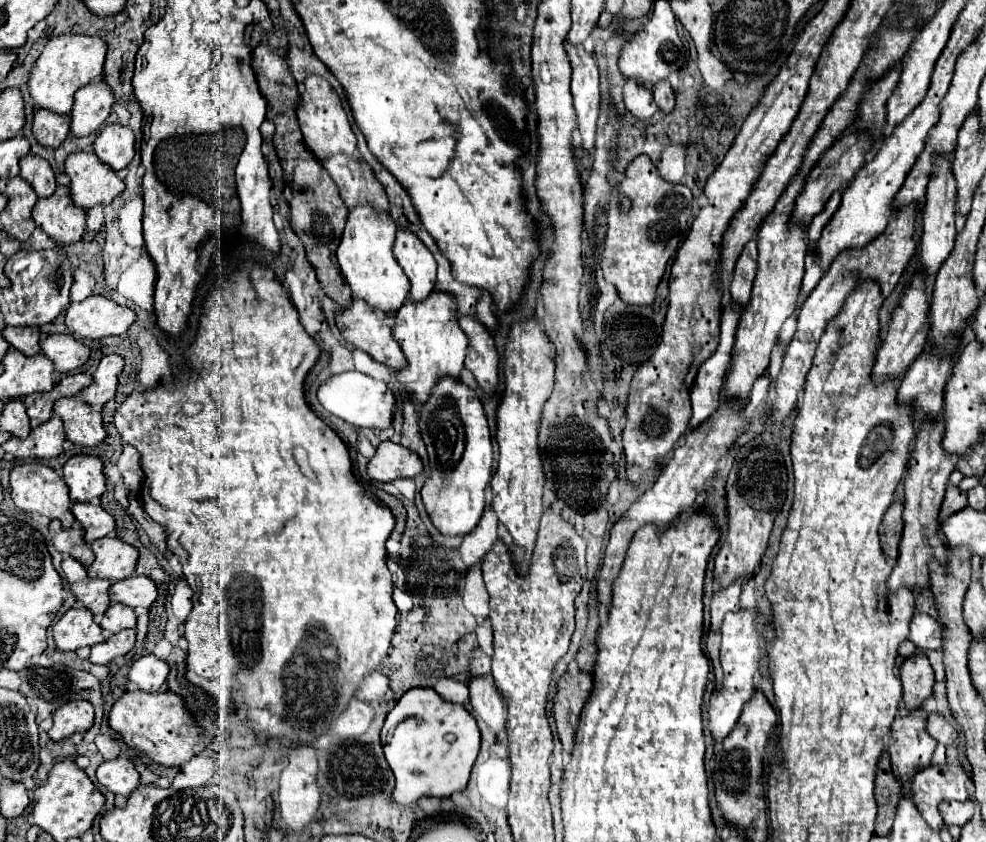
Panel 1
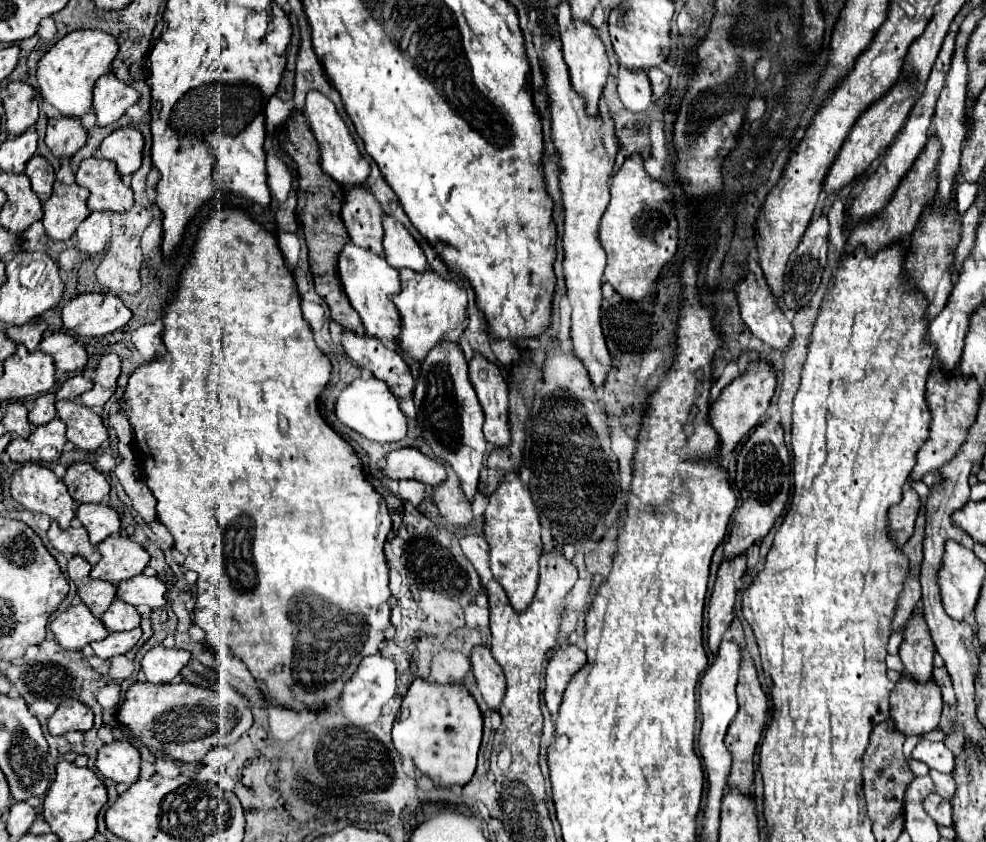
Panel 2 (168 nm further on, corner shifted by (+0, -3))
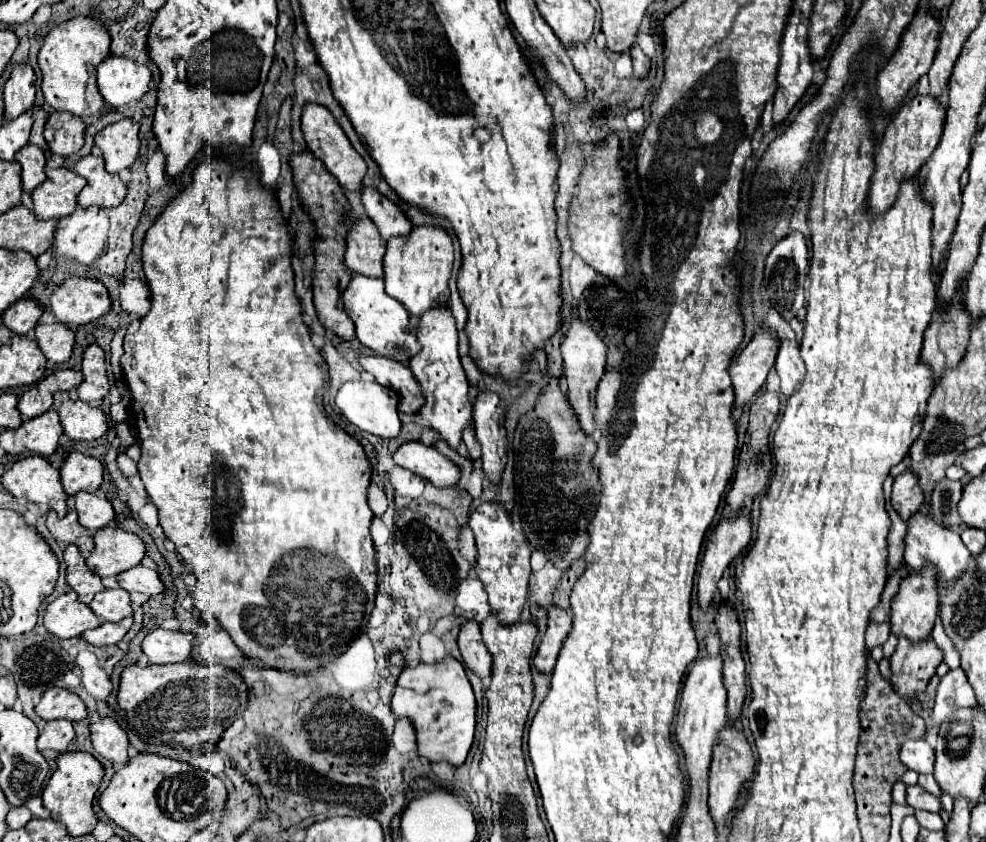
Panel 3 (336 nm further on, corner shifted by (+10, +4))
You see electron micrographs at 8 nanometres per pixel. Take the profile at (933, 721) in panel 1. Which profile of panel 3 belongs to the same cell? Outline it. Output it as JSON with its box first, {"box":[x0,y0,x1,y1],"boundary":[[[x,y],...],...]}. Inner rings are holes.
{"box":[900,739,934,773],"boundary":[[[908,739],[900,749],[900,761],[916,773],[932,773],[934,749],[924,739]]]}

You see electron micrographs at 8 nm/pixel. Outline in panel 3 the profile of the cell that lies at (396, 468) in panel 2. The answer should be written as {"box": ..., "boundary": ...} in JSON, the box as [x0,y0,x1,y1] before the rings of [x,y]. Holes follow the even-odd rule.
{"box":[394,441,460,487],"boundary":[[[418,441],[404,443],[394,453],[394,463],[428,479],[436,487],[452,487],[460,481],[460,469],[448,457]]]}

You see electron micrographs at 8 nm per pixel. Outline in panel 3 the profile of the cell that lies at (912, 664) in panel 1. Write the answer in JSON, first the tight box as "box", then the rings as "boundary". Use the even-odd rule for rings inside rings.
{"box":[892,569,938,641],"boundary":[[[910,569],[904,581],[900,581],[900,589],[892,599],[892,633],[906,635],[910,641],[922,641],[930,635],[934,621],[938,615],[938,589],[936,589],[936,573],[932,569]]]}

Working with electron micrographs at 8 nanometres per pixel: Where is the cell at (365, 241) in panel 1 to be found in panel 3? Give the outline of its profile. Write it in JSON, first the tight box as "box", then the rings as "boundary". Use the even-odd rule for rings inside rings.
{"box":[344,271,420,363],"boundary":[[[350,271],[350,273],[352,273],[352,281],[344,293],[344,307],[356,325],[358,341],[364,347],[368,347],[370,351],[374,351],[376,355],[390,357],[400,363],[408,363],[420,351],[416,331],[410,327],[408,311],[404,309],[404,305],[400,305],[396,299],[392,299],[384,293],[382,279],[364,277],[354,271]]]}

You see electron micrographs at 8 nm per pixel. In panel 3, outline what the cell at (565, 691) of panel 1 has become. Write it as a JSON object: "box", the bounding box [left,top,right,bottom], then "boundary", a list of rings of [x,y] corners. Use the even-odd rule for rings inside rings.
{"box":[534,605,572,673],"boundary":[[[550,605],[548,607],[548,629],[546,629],[542,643],[538,647],[538,653],[534,657],[534,663],[542,673],[552,673],[556,657],[560,653],[560,647],[570,631],[570,627],[572,627],[572,613],[558,605]]]}

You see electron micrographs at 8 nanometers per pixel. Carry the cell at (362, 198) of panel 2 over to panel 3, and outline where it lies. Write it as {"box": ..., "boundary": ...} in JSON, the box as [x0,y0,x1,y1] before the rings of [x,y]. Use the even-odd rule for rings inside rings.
{"box":[346,217,386,277],"boundary":[[[366,217],[358,219],[348,235],[346,267],[366,277],[382,277],[382,261],[386,253],[386,241],[380,237],[376,225]]]}

